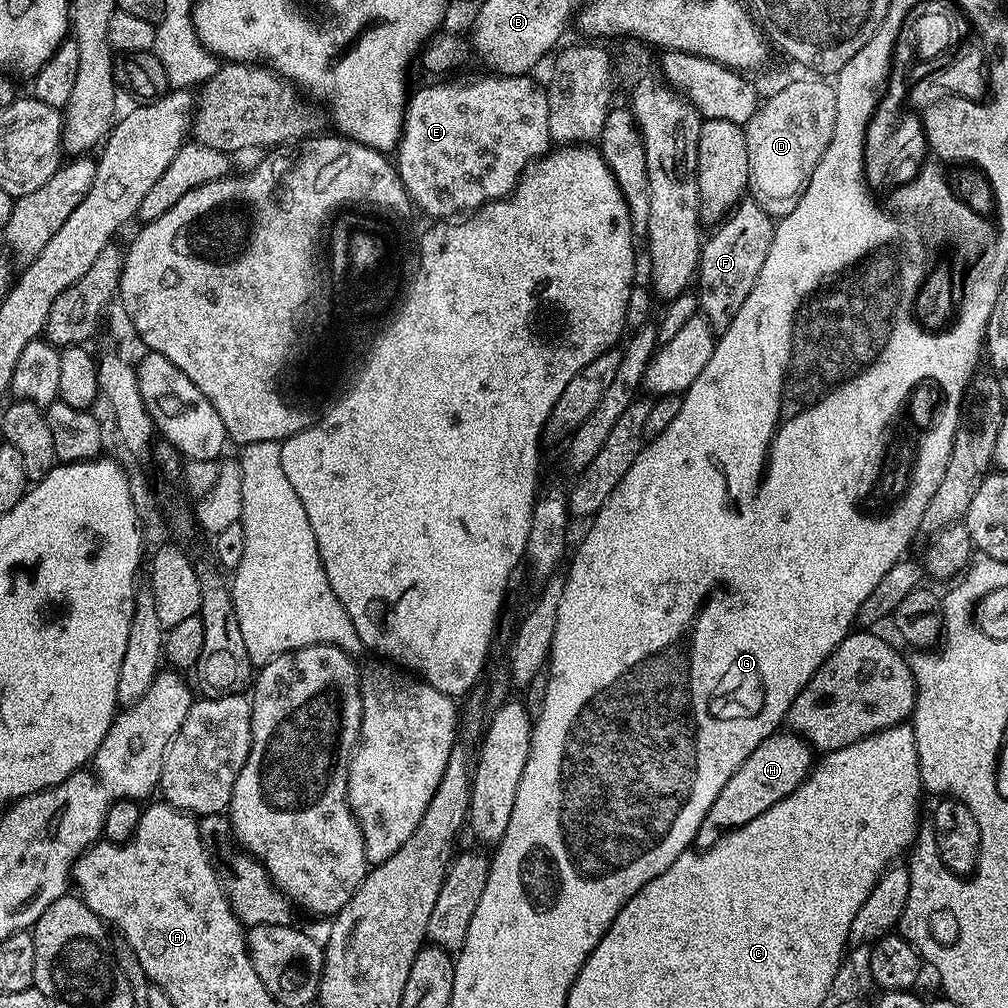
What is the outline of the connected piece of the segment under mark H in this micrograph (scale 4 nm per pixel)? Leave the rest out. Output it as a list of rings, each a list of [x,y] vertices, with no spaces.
[[[777,730],[767,736],[749,754],[746,762],[742,762],[742,766],[730,774],[730,782],[726,782],[718,798],[714,798],[714,806],[706,810],[706,818],[702,818],[702,826],[698,826],[695,847],[703,850],[714,846],[714,842],[718,842],[725,832],[746,826],[758,818],[758,814],[770,810],[770,806],[774,806],[782,797],[789,796],[807,778],[813,767],[813,749],[801,736],[791,730]]]

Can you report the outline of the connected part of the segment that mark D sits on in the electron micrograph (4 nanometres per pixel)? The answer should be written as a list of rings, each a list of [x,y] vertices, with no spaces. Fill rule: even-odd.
[[[808,78],[812,80],[792,80],[785,88],[780,88],[772,97],[765,99],[750,122],[743,125],[746,134],[746,154],[750,174],[748,175],[748,192],[751,199],[762,206],[774,218],[790,214],[806,190],[808,180],[814,174],[822,154],[826,154],[826,146],[830,146],[830,138],[834,138],[834,122],[838,114],[836,89],[827,79]]]

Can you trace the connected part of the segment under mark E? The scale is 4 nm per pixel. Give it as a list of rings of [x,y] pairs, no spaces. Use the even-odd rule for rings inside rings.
[[[483,74],[477,80],[452,80],[449,84],[444,82],[432,82],[425,88],[420,88],[411,93],[408,99],[408,107],[404,110],[404,130],[400,134],[400,142],[394,149],[394,167],[400,173],[400,181],[408,192],[409,201],[416,204],[428,216],[436,216],[437,221],[444,222],[449,218],[459,217],[461,214],[471,214],[477,208],[483,208],[489,200],[502,200],[511,196],[516,189],[516,184],[521,176],[528,171],[530,165],[539,160],[541,156],[549,151],[550,141],[550,114],[548,113],[548,94],[543,83],[531,80],[531,75],[502,76],[499,74]]]

